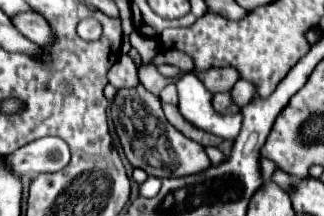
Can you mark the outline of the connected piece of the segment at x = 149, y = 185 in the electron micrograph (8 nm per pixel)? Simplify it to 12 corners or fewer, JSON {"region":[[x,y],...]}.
{"region":[[148,176],[140,186],[142,196],[156,196],[160,178]]}

